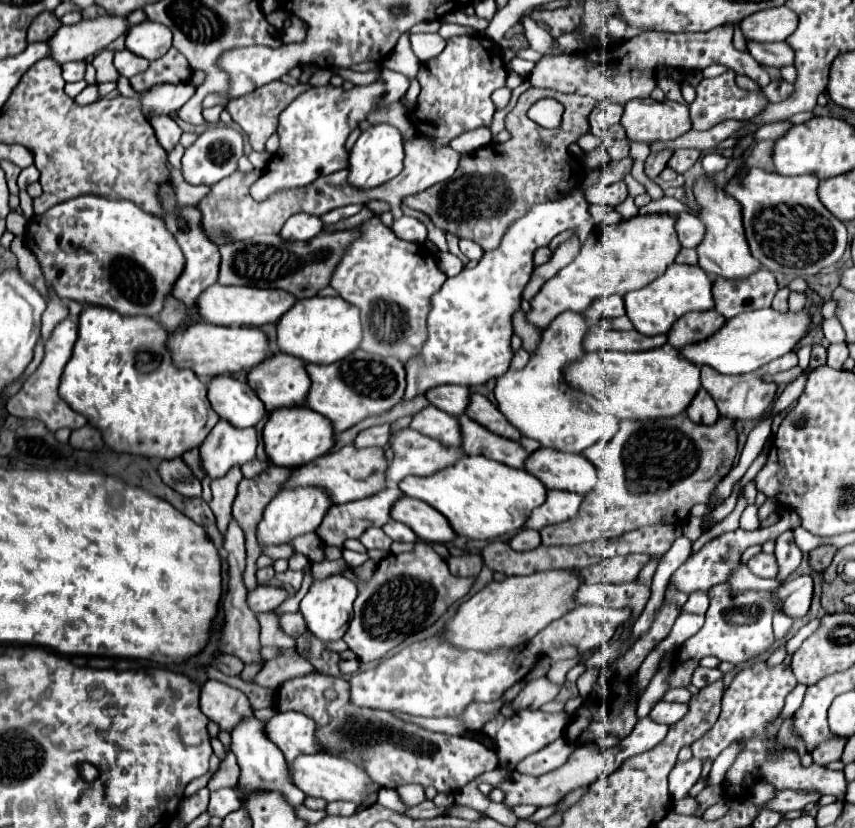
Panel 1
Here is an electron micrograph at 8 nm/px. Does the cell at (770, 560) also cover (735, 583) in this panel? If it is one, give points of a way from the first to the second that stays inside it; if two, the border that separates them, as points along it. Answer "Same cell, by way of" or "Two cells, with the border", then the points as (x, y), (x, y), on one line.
Two cells, with the border (748, 564), (750, 571), (754, 573), (754, 575), (757, 575), (758, 577), (763, 577), (766, 579), (777, 578)

